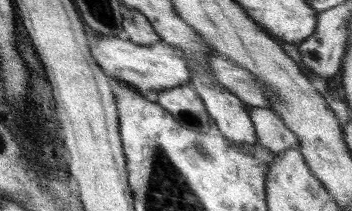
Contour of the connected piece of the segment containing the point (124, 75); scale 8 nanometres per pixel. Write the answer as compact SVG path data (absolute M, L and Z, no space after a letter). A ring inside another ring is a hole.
M102 35L97 36L94 43L89 42L89 46L91 57L105 75L128 83L141 94L190 84L190 67L179 45L167 45L165 42L154 43L150 46L137 45L129 39Z

